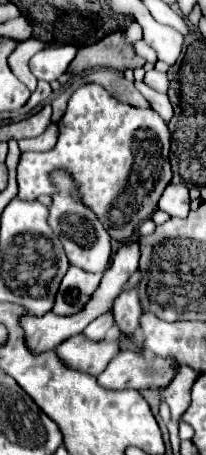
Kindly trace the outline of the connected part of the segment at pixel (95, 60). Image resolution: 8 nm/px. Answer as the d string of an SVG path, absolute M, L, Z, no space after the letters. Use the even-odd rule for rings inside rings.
M113 32L105 36L103 40L79 48L75 60L67 68L67 72L59 78L61 84L65 84L71 76L81 74L89 68L113 68L113 70L127 70L127 68L137 68L143 66L145 60L135 54L133 44L125 40L123 32Z

